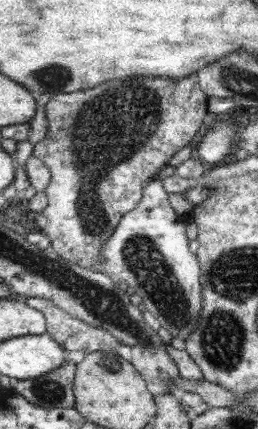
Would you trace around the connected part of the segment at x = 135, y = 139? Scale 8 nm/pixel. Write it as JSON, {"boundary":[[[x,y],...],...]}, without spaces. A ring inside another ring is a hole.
{"boundary":[[[198,74],[171,80],[160,78],[158,82],[156,78],[112,80],[100,88],[55,94],[45,104],[47,133],[33,146],[32,154],[50,167],[52,179],[45,191],[49,205],[38,213],[35,222],[50,238],[55,252],[78,266],[101,269],[102,248],[124,216],[140,205],[144,182],[157,178],[158,172],[169,166],[172,156],[188,146],[204,126],[209,96],[201,87]]]}

